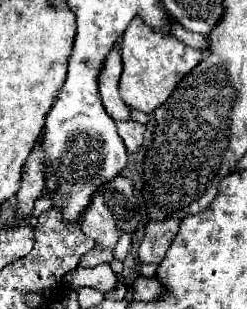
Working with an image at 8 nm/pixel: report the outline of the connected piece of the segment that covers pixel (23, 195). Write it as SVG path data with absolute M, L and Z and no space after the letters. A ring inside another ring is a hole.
M39 145L29 153L25 165L23 165L23 179L21 189L17 191L17 219L27 219L33 211L33 201L41 195L45 183L45 169L39 165Z

